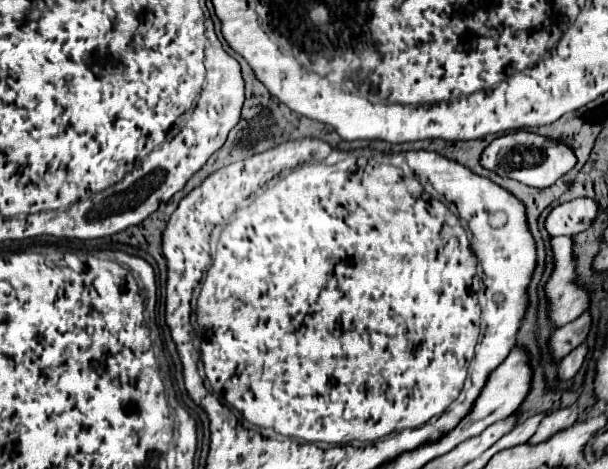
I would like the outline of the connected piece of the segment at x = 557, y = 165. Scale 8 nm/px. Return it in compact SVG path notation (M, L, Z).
M518 130L518 132L510 132L502 138L496 138L482 154L480 162L484 168L494 170L500 176L508 176L514 178L526 186L532 188L548 188L552 186L558 178L562 178L564 174L568 174L574 166L576 166L576 156L574 150L568 144L562 144L558 140L540 136L540 134L532 134L526 130Z

